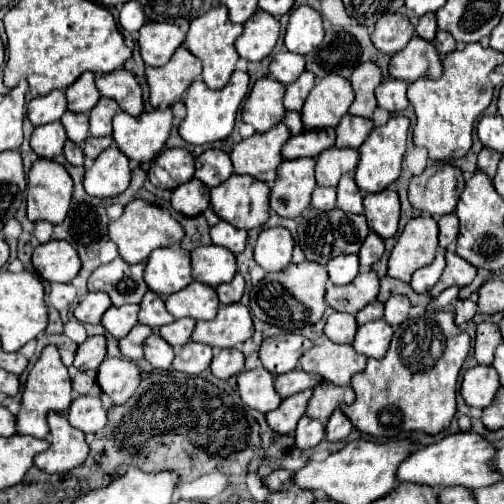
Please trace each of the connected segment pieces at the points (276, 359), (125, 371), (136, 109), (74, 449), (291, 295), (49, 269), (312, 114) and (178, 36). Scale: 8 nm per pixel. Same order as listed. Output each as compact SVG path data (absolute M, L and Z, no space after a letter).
M296 333L268 337L260 347L260 361L272 375L288 373L298 367L300 355L304 355L312 345L314 343L308 337Z
M108 357L98 367L98 385L116 405L120 405L128 401L140 385L140 369L128 359Z
M118 69L106 75L98 75L96 87L104 97L114 99L120 105L120 109L132 117L138 117L144 111L142 87L130 71Z
M48 413L50 447L34 459L34 465L46 473L66 473L80 467L88 457L84 433L74 429L64 413Z
M304 261L300 265L290 263L284 271L268 273L256 287L252 287L250 311L260 321L276 325L284 331L298 331L306 325L314 325L320 321L326 309L326 303L324 303L326 283L328 283L328 273L322 265L310 263L310 261Z
M48 241L34 249L36 273L50 283L70 283L80 271L80 257L68 241Z
M324 77L318 79L316 87L310 91L304 107L304 125L332 125L336 127L340 119L348 113L354 101L354 91L350 81L344 77Z
M148 21L138 31L138 45L144 63L150 67L166 65L168 59L174 55L174 49L184 43L184 37L186 33L174 23Z

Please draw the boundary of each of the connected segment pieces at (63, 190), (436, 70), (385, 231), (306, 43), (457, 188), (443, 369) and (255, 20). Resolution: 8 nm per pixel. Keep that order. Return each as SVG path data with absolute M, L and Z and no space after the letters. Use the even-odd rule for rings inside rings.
M38 159L28 173L28 219L62 223L72 199L72 177L68 171L48 159Z
M414 37L402 51L392 55L390 75L402 81L416 81L422 77L436 79L442 73L442 61L436 47L420 37Z
M384 189L380 193L368 193L364 197L364 215L374 233L382 239L394 237L400 221L400 201L394 189Z
M302 5L292 11L290 23L286 27L286 49L290 53L306 55L312 49L316 49L324 39L324 27L322 17L318 11L314 11L310 5Z
M434 163L426 167L420 175L412 177L408 199L414 209L432 217L440 217L454 213L462 191L462 171L450 163Z
M428 309L424 315L416 319L410 317L406 323L396 327L386 357L368 359L366 369L352 377L352 389L356 393L356 401L352 405L342 405L342 411L348 415L348 419L356 429L374 437L396 437L400 431L424 431L428 435L446 431L456 413L458 373L462 369L468 351L470 351L470 337L466 331L460 331L456 327L454 313Z
M258 9L244 23L244 33L236 39L236 51L246 61L262 61L272 53L278 35L280 35L278 19Z

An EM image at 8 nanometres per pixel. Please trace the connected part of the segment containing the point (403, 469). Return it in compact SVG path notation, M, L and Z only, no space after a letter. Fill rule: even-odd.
M454 433L454 435L446 435L444 439L420 447L414 453L410 453L410 457L400 463L398 471L396 471L396 479L400 483L410 481L416 485L428 485L432 489L440 489L440 487L466 487L466 489L478 489L478 487L486 487L492 485L496 481L502 479L500 473L496 473L494 467L490 467L490 459L496 455L496 447L492 443L488 443L484 437L476 435L476 433Z

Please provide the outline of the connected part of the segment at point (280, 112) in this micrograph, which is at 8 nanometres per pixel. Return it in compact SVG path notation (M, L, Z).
M270 77L258 79L242 107L242 119L250 123L256 131L268 131L284 119L284 105L282 97L286 87Z

